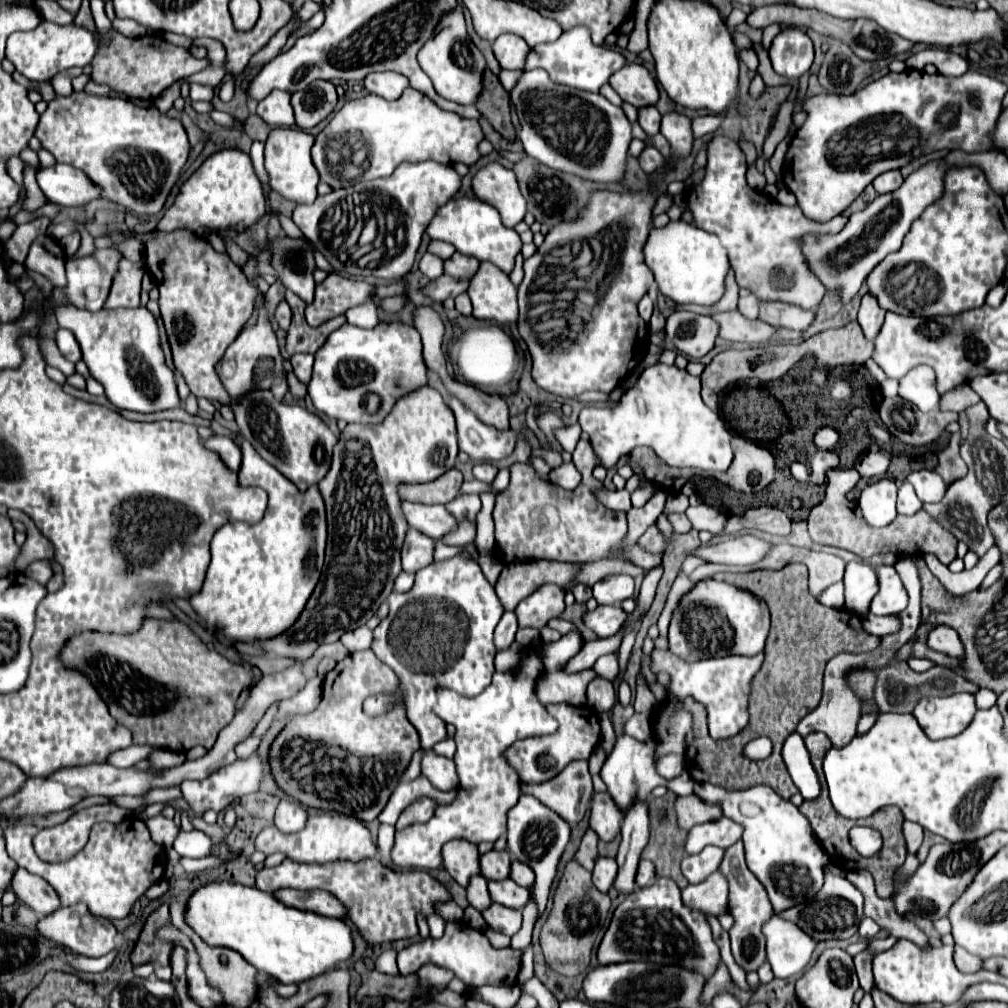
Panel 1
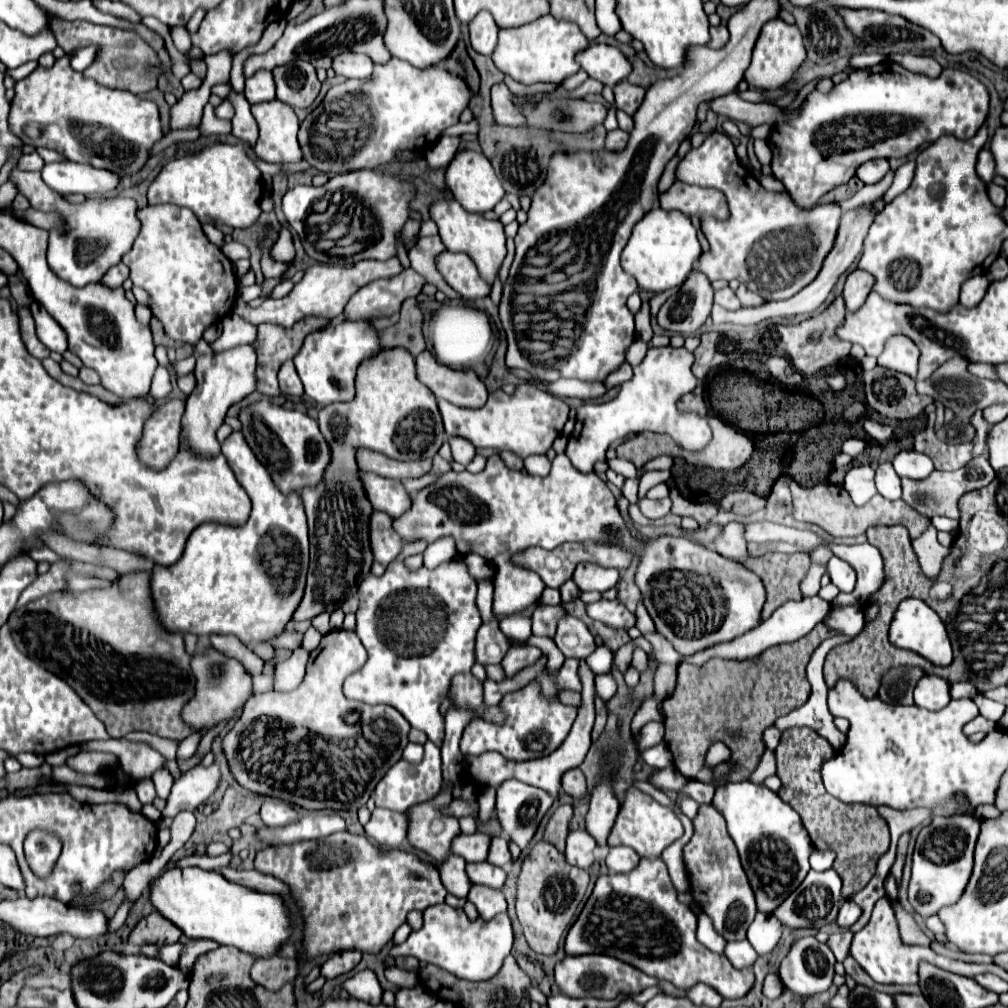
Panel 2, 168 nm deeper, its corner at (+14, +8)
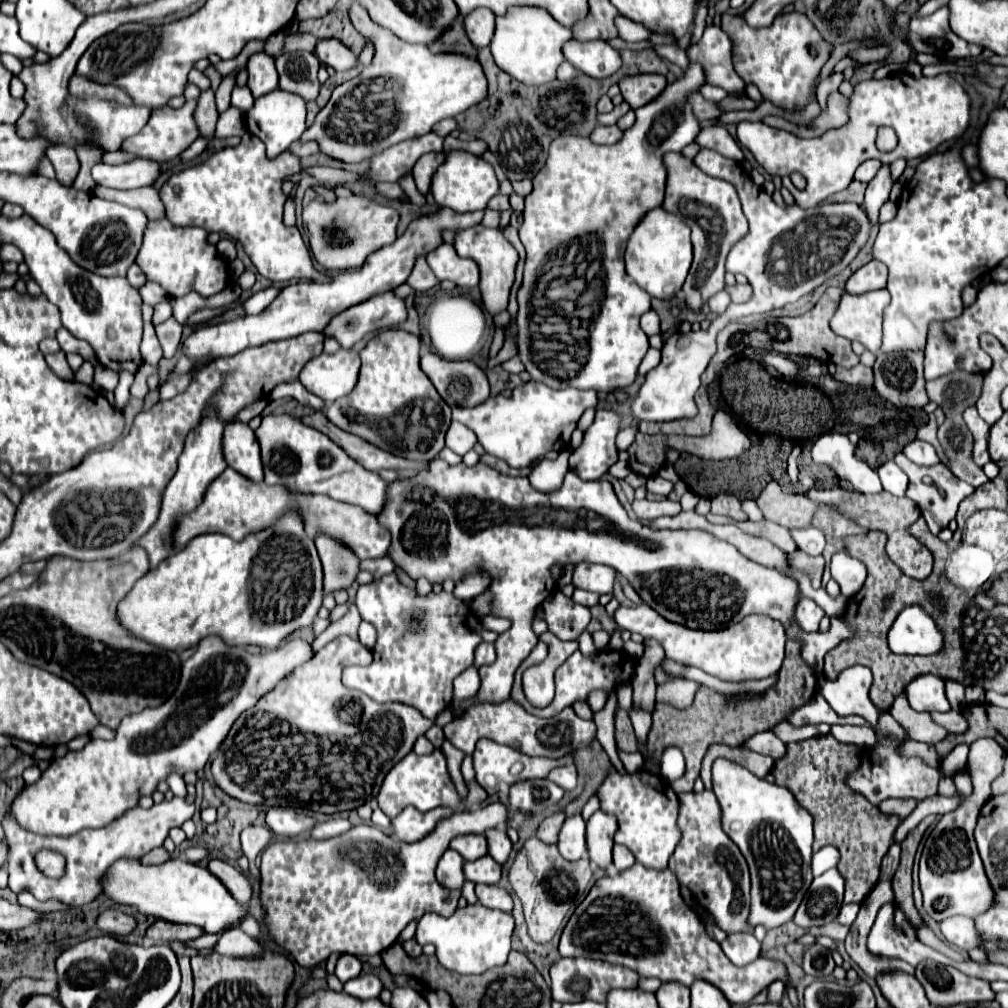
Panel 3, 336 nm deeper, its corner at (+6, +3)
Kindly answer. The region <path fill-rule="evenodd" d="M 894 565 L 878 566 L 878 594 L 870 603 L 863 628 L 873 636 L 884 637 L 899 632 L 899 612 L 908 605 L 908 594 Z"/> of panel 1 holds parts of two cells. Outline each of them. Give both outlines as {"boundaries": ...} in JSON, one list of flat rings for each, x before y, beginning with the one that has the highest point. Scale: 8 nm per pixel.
{"boundaries":[[[894,565,878,566,878,594,870,603,869,613,875,616,899,615,907,608,908,594]],[[866,613,863,619,863,628,866,633,873,636,884,637,899,632,899,615,875,616,872,613]]]}

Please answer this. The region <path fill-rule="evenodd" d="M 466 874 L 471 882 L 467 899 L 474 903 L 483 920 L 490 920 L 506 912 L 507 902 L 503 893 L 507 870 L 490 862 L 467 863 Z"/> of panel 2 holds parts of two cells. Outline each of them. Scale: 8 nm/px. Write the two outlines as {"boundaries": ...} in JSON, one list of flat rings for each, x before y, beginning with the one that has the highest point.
{"boundaries":[[[490,862,467,863,466,874,471,883,481,884,489,888,503,889,507,870,494,866]],[[471,883,467,899,476,905,477,912,483,920,490,920,494,916,506,912,507,909,503,889]]]}

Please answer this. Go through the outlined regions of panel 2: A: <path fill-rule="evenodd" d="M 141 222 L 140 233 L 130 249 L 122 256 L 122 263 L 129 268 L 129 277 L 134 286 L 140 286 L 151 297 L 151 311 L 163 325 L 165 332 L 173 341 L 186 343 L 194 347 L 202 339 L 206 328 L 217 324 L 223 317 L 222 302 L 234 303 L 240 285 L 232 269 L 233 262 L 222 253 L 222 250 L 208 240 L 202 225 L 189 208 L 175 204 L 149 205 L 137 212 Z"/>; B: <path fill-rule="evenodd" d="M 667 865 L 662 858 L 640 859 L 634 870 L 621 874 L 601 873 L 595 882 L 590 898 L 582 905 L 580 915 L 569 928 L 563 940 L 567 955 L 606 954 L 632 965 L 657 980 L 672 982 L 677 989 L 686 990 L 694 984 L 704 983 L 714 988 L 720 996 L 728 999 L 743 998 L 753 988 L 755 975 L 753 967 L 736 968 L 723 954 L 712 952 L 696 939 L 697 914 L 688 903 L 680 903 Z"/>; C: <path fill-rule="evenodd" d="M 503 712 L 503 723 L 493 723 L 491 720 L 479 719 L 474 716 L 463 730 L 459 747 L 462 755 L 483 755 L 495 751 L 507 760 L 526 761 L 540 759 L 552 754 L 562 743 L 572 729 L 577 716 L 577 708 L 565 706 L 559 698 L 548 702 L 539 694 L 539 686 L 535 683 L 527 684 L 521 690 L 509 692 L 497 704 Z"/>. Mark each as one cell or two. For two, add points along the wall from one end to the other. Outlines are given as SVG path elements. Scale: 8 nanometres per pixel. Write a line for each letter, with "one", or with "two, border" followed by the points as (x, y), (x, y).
A: one
B: one
C: one

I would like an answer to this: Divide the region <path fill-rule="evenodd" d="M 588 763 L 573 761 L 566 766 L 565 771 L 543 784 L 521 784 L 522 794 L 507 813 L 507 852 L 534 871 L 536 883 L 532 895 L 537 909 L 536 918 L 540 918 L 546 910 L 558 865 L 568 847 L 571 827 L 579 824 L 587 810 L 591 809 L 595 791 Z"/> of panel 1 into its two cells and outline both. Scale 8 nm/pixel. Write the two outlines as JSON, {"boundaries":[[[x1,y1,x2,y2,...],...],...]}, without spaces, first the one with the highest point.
{"boundaries":[[[573,761,566,766,558,776,552,780,543,782,543,784,529,785,521,784,521,791,524,794,534,796,541,804,546,805,552,812,558,813,569,827,575,827,579,824,588,809,591,809,592,798,595,794,593,790,593,777,591,777,588,761]],[[522,793,517,804,507,813,507,852,513,859,530,866,534,871,536,883,534,883,532,895,535,909,537,909,536,918,540,918,546,910,550,888,556,878,560,860,568,847,570,836,569,824,534,796]]]}

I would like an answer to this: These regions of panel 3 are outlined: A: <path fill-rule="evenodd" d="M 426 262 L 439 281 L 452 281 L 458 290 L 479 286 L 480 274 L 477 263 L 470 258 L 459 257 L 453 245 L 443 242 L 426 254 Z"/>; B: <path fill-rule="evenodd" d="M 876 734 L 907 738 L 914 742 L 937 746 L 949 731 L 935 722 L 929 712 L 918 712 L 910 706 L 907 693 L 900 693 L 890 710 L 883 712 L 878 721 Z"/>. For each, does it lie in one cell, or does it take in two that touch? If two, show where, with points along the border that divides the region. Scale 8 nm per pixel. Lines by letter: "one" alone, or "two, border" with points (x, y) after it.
A: one
B: two, border (889, 711), (897, 724), (907, 737)

